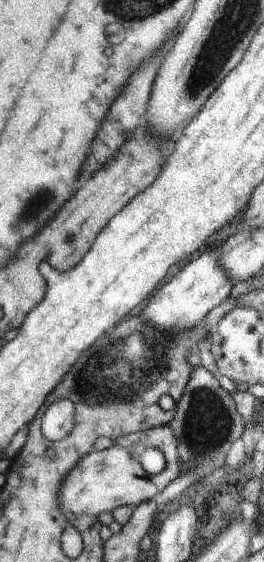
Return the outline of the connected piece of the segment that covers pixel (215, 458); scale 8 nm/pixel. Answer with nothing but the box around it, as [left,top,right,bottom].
[169,365,244,474]

